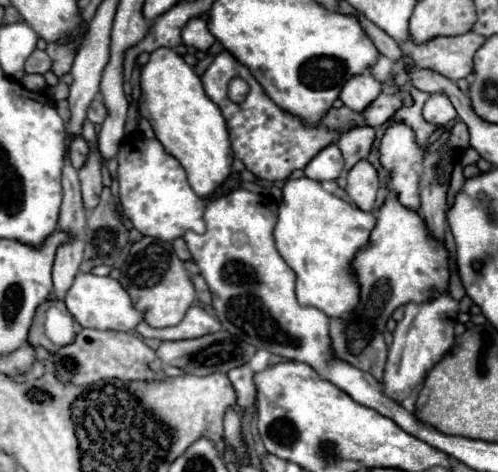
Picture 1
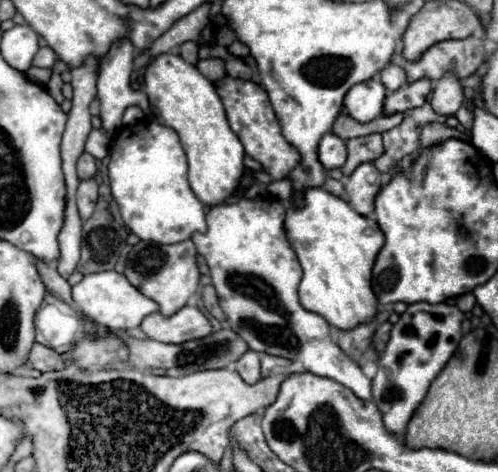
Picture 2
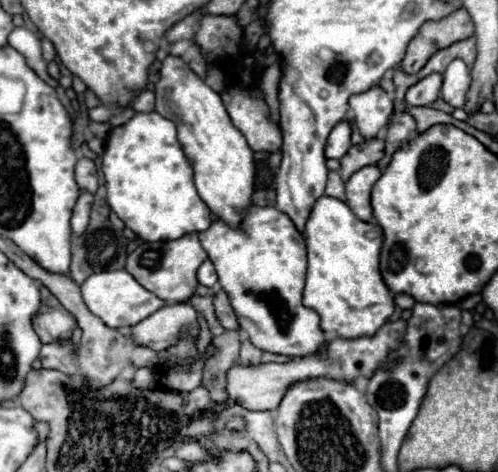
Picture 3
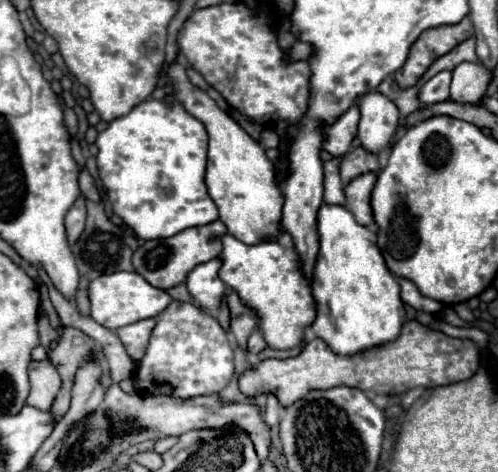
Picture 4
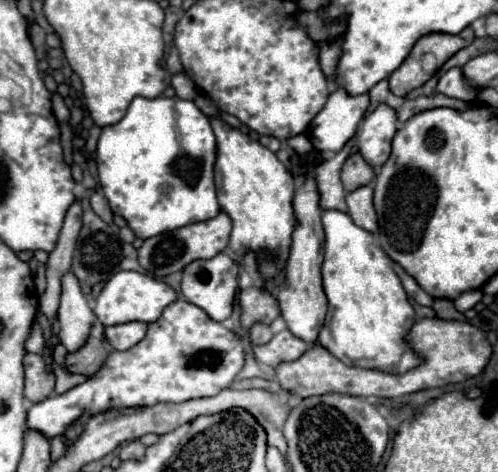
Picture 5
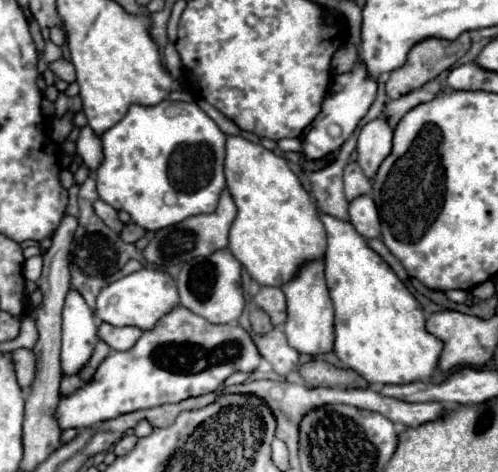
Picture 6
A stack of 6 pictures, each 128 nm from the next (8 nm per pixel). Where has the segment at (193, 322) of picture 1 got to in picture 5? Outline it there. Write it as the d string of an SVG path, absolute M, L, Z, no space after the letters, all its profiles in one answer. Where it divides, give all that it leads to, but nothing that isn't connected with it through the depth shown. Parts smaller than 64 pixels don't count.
M126 322L118 326L106 326L104 336L114 350L128 350L144 338L146 328L148 326L144 322Z

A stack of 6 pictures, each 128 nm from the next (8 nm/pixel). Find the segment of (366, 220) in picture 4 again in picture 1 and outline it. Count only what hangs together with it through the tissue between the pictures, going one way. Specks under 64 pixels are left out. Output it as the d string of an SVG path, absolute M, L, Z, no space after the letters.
M360 160L350 172L348 172L348 186L346 192L350 200L366 212L374 210L376 192L380 188L380 178L376 168L368 160Z

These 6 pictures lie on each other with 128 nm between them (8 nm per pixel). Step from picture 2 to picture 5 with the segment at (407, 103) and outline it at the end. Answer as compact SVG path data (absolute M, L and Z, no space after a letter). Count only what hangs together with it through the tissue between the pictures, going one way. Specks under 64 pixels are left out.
M450 68L438 82L434 92L442 92L446 96L458 98L458 100L466 100L466 102L474 102L480 94L478 88L472 88L472 84L468 84L468 80L464 80L462 68Z

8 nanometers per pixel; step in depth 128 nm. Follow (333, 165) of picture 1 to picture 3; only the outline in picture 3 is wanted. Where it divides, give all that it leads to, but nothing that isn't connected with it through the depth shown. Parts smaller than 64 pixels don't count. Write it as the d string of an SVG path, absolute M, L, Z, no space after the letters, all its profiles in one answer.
M342 120L340 124L336 124L336 128L330 132L328 136L328 144L326 144L326 158L336 158L340 160L348 148L352 146L350 144L350 136L352 136L352 126L348 120Z

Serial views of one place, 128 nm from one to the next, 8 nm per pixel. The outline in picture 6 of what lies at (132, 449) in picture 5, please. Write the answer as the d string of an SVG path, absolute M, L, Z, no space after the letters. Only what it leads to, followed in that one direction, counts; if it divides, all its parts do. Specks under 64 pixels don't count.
M132 434L132 436L122 436L116 444L114 444L114 454L116 456L124 456L124 454L128 454L134 446L136 446L136 442L138 442L138 438Z

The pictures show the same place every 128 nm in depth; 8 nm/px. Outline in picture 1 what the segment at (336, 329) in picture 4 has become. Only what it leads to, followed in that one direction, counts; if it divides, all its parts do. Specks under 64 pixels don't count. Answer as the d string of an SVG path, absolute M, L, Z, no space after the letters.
M306 176L288 180L282 188L282 202L280 202L280 214L278 224L274 228L274 240L280 256L288 262L288 266L296 272L296 296L302 306L314 306L322 310L328 318L344 318L354 312L358 300L360 300L360 286L352 270L352 262L364 246L370 242L370 232L376 224L376 218L372 212L362 212L360 208L336 198L334 194L322 190L320 182L310 180Z

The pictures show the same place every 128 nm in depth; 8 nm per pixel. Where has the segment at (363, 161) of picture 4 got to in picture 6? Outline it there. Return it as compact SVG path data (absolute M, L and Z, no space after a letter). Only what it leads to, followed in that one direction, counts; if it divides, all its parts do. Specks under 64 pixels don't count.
M352 162L344 168L344 194L346 194L346 200L352 202L356 196L362 196L362 194L370 194L372 192L372 182L364 176L362 168Z

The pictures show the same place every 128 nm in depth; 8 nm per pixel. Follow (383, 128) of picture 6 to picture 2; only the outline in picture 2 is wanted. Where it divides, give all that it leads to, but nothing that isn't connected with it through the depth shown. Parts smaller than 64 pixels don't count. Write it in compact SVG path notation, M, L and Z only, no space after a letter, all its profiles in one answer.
M372 78L368 82L352 86L344 98L344 106L354 120L364 124L382 116L384 100L386 100L384 84Z

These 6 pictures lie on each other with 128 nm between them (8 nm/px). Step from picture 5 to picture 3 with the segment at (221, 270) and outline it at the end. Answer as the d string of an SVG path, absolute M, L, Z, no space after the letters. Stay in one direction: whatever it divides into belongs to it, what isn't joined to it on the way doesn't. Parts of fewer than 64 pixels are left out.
M210 260L202 262L202 266L198 268L198 274L196 274L196 280L198 280L200 286L206 286L206 288L212 288L218 282L216 270L214 270L214 266L212 266Z

